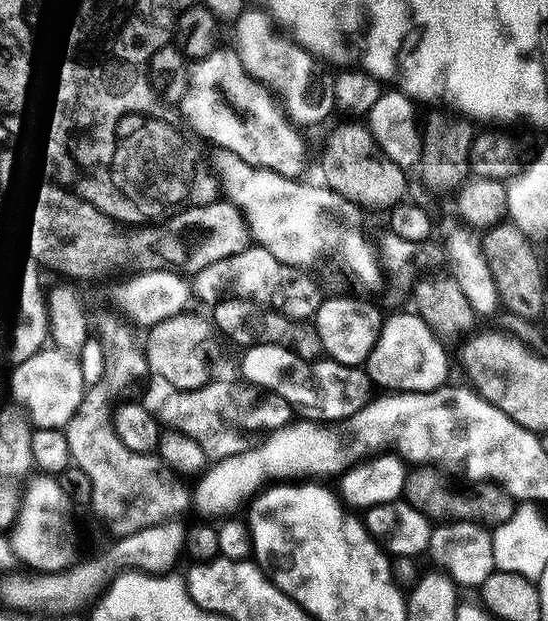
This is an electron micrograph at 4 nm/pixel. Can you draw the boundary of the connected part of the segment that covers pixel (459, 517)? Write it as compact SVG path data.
M415 467L408 472L404 480L402 500L425 515L432 523L467 522L473 525L494 527L505 523L514 515L517 502L498 485L483 483L476 493L454 493L447 486L448 478L433 467Z

